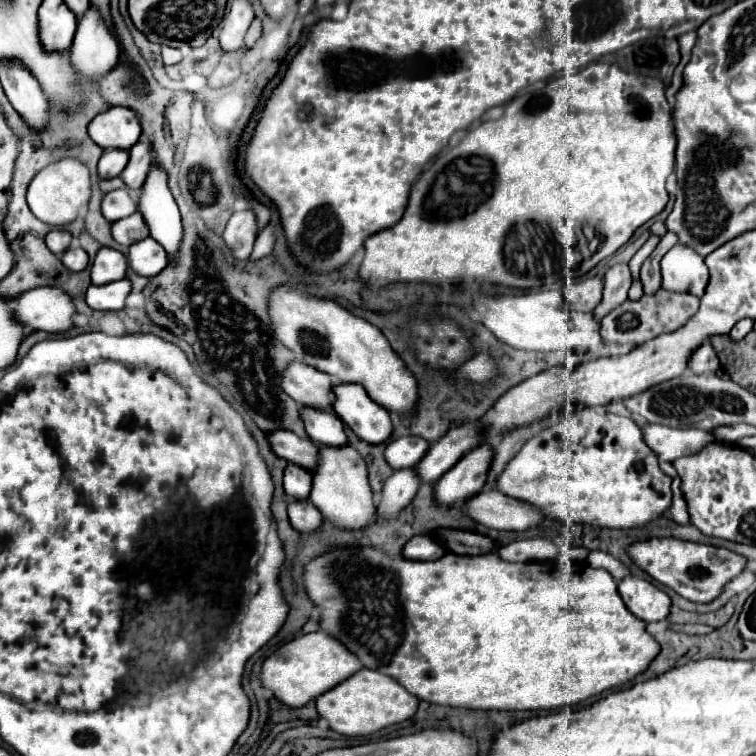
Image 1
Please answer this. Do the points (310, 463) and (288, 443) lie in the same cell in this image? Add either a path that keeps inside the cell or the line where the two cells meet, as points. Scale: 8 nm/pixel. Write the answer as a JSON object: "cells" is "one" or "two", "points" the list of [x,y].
{"cells":"one","points":[[306,447]]}

